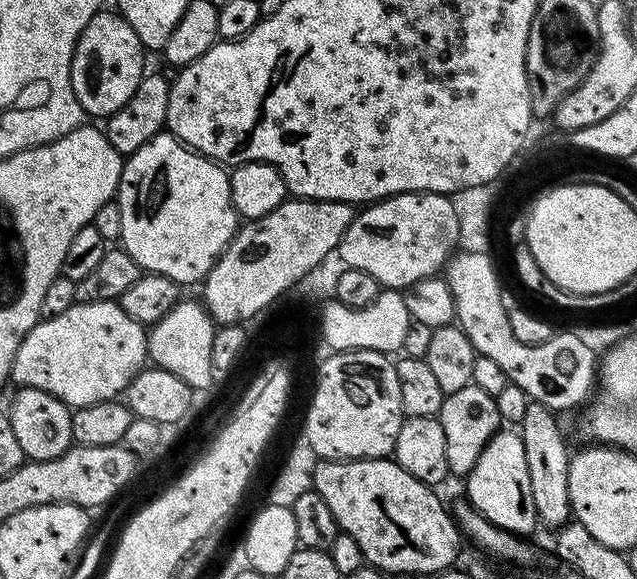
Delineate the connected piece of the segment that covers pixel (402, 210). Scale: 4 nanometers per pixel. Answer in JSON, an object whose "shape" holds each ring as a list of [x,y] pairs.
{"shape":[[[394,194],[390,198],[371,202],[355,213],[337,246],[336,254],[342,257],[343,267],[368,272],[368,276],[378,281],[379,287],[402,292],[422,278],[435,277],[458,245],[456,213],[447,195]]]}

